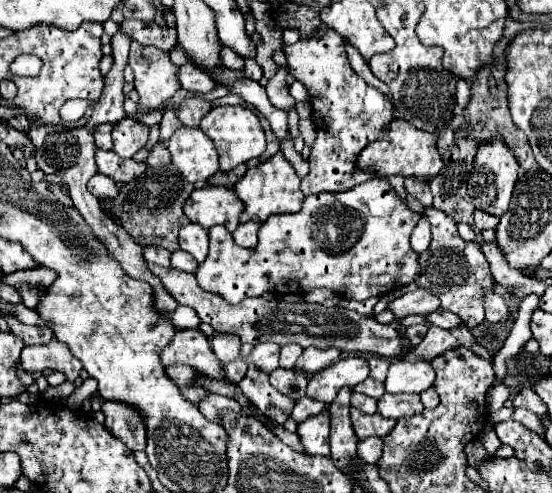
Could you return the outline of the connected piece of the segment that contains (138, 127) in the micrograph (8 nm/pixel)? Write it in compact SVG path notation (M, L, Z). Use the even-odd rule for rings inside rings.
M124 117L112 127L112 151L122 159L134 157L134 153L140 151L146 145L146 141L148 127L134 117Z

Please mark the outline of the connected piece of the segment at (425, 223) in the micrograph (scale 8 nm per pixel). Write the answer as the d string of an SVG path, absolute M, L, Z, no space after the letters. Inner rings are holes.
M422 215L422 219L418 221L418 225L412 231L412 249L416 253L422 253L424 249L428 249L430 237L432 237L432 233L430 233L430 221L428 221L426 215Z

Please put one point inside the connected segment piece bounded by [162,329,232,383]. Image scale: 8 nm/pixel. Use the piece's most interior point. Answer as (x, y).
(191, 347)

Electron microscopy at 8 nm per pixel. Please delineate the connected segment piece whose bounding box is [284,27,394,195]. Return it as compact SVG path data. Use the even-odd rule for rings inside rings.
M324 27L324 33L316 41L296 41L284 47L290 73L302 81L310 93L314 109L314 127L318 139L310 151L310 171L302 179L302 193L316 195L322 191L338 193L352 185L368 181L368 173L356 173L356 157L360 151L384 137L384 129L394 119L394 107L386 95L364 83L362 77L354 73L346 57L344 39L332 29Z

